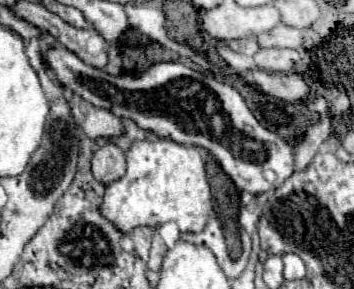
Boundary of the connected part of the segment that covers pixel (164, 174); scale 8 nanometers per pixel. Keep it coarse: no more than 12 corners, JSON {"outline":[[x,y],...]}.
{"outline":[[136,141],[100,211],[120,231],[216,217],[194,145]]}

